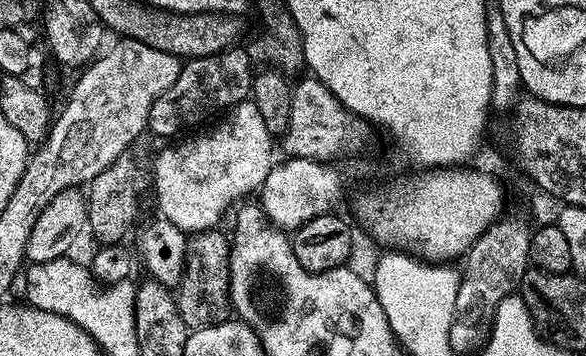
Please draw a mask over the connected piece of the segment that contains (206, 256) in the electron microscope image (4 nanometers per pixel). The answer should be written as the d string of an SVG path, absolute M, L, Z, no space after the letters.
M223 230L195 232L184 249L184 272L174 298L182 321L190 329L224 323L230 318L228 298L228 248L230 239Z

